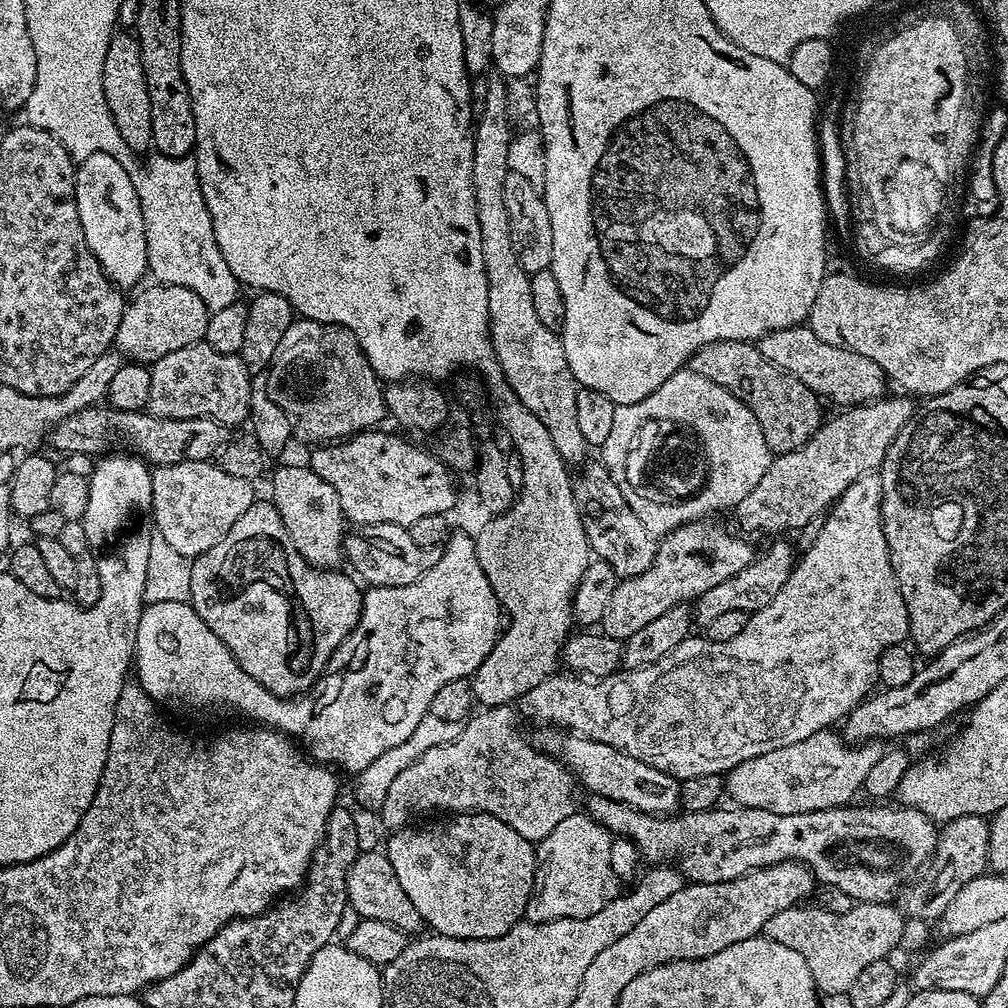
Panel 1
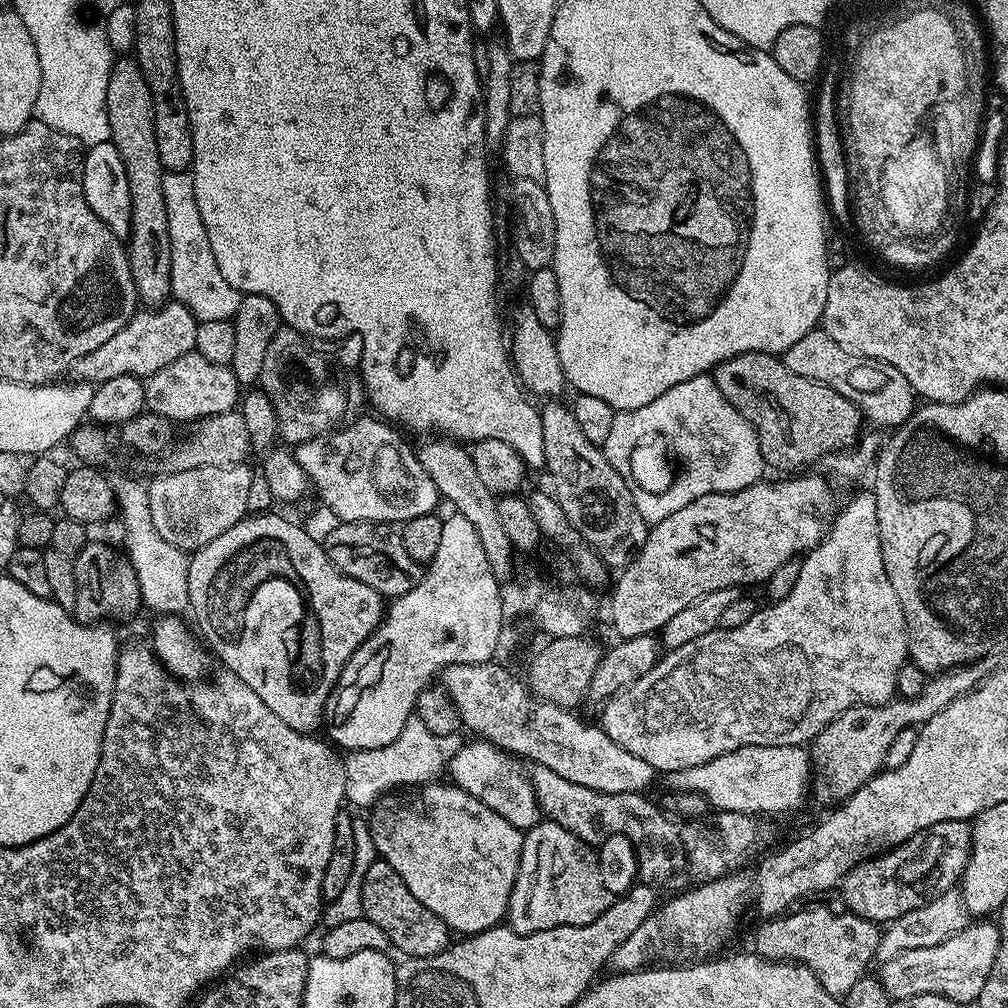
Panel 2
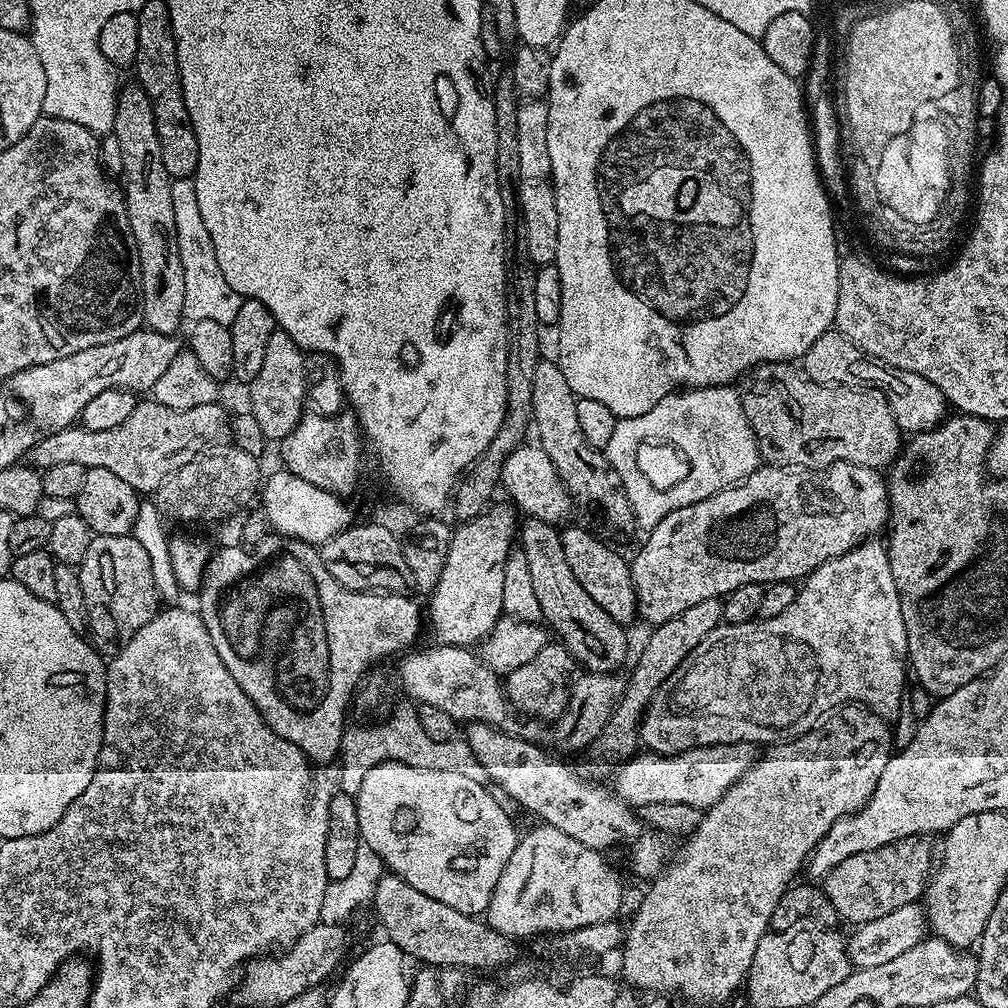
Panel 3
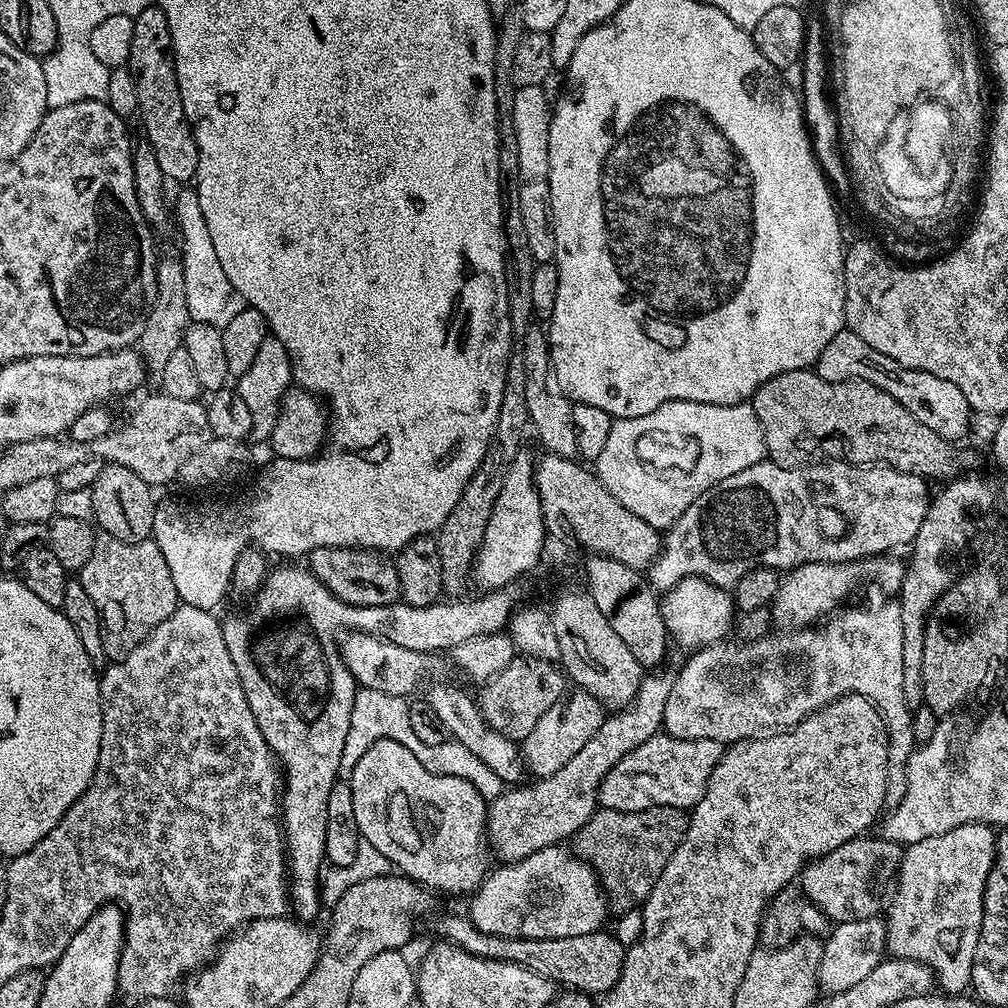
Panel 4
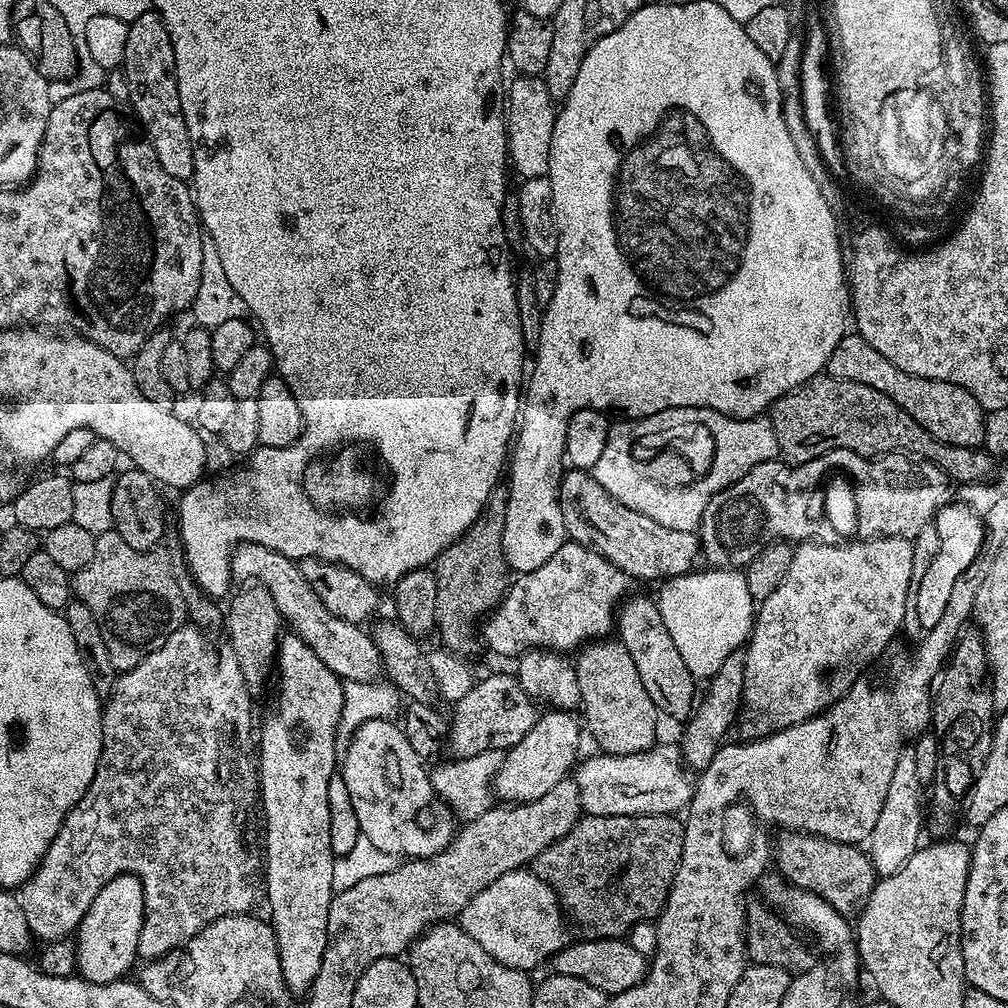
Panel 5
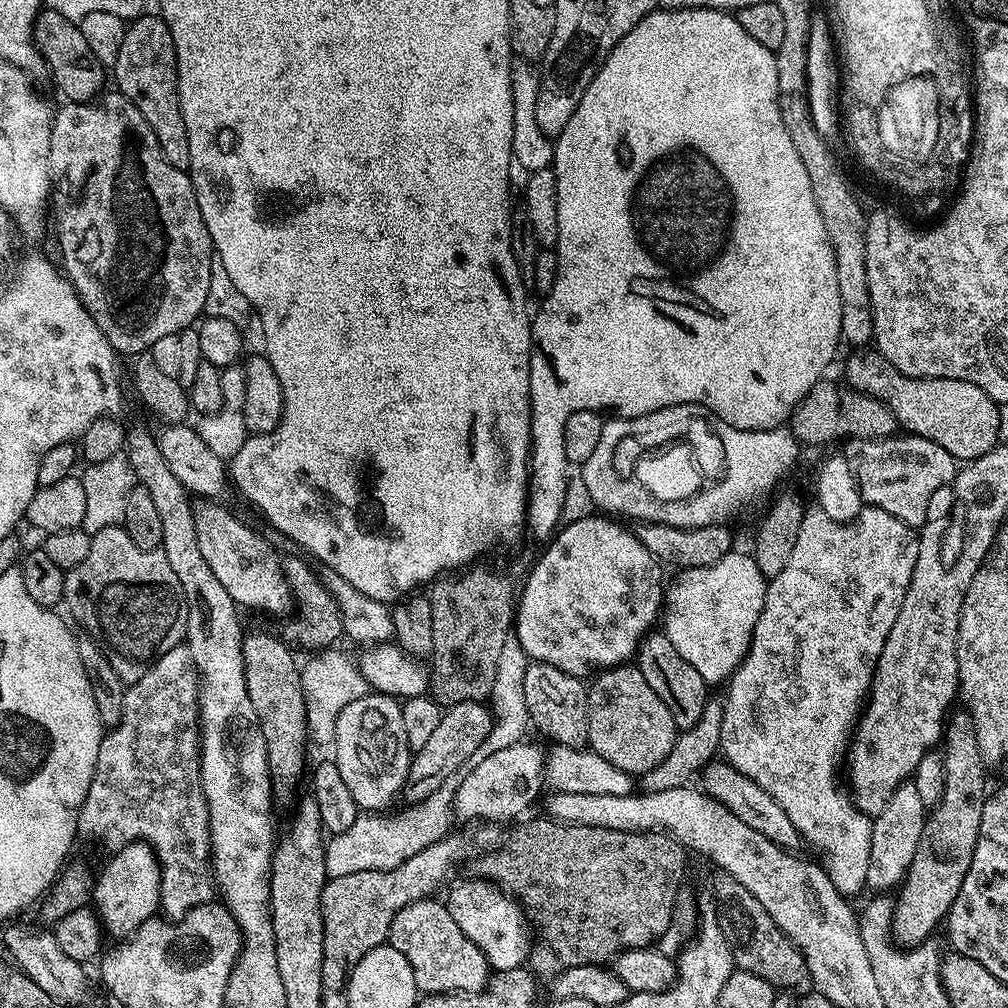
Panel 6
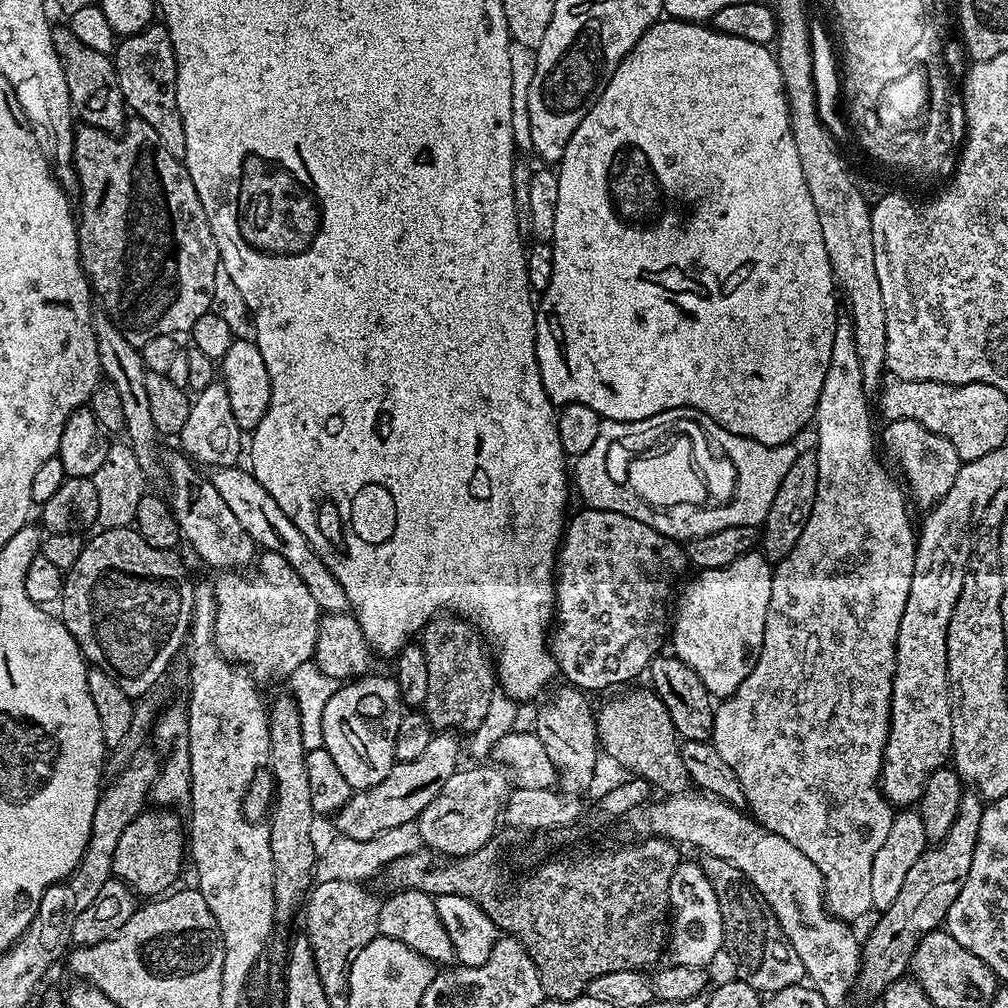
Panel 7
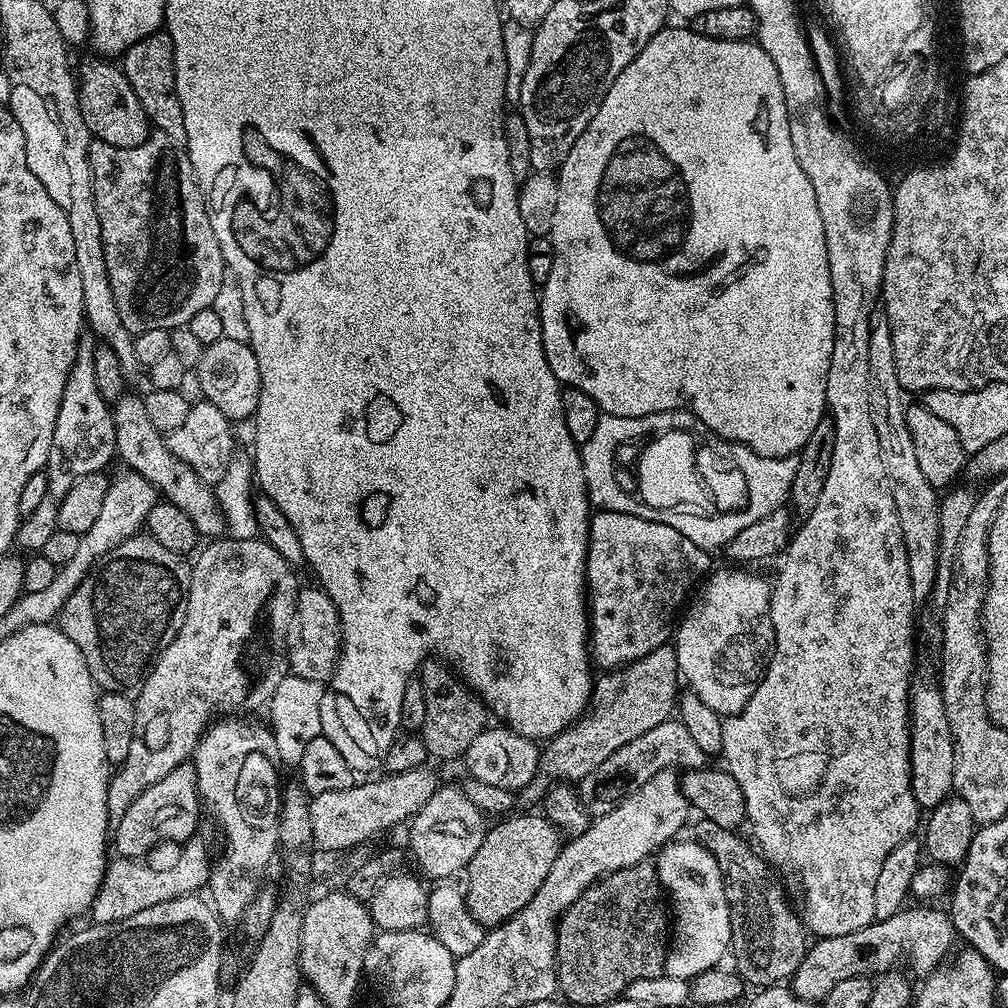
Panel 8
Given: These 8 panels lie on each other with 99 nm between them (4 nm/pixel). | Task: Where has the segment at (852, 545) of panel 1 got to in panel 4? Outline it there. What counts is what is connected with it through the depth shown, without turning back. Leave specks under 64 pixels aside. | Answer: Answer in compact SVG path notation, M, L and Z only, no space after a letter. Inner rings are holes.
M895 599L885 600L888 600L885 604L872 604L869 608L845 607L819 626L780 630L775 633L777 636L769 634L753 644L717 642L693 651L689 655L692 657L672 680L670 698L666 698L663 731L683 740L714 738L731 746L737 740L786 732L840 696L864 696L876 707L884 729L888 731L887 803L899 804L906 794L908 763L918 741L914 736L913 710L906 704L902 690L902 614Z

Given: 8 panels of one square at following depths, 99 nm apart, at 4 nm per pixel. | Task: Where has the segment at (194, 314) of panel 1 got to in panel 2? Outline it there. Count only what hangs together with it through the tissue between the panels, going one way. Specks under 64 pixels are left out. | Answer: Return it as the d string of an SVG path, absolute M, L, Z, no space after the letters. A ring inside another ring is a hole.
M169 302L163 306L153 307L151 310L137 311L132 321L114 338L102 342L98 350L86 354L82 359L77 360L74 365L74 372L77 372L79 379L84 382L99 382L106 378L118 378L118 374L130 374L147 378L156 371L162 370L170 362L181 358L188 352L196 351L196 339L198 338L198 321L190 310L175 302Z

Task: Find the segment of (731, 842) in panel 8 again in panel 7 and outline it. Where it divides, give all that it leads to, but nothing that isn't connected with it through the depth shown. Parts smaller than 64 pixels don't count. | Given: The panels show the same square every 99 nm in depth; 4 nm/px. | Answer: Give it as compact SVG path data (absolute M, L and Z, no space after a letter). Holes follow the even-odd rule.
M705 852L699 857L698 863L706 878L710 878L710 886L714 886L718 910L722 910L724 948L736 963L735 979L754 986L754 990L761 994L786 990L786 986L801 983L806 976L802 960L794 952L791 942L787 940L770 906L756 892L756 889L748 883L738 869L723 858Z

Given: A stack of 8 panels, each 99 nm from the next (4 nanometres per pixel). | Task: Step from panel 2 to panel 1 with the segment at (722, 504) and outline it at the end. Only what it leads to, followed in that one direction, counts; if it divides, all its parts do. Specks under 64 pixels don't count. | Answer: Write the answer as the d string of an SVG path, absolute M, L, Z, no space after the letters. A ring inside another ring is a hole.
M705 518L683 524L657 543L657 553L648 570L617 583L602 621L605 636L628 640L638 634L642 626L666 614L666 610L679 604L691 605L699 596L706 594L706 590L726 582L726 578L734 578L738 570L746 570L746 566L752 564L754 551L748 545L751 543L743 535L727 532L722 525L712 522Z

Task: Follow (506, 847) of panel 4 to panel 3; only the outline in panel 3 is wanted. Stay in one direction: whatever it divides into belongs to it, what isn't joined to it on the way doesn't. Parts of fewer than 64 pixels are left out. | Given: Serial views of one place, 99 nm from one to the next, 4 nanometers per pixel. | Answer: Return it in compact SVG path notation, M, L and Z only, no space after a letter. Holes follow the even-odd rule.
M707 600L690 606L690 610L682 610L649 631L652 633L649 634L648 641L645 642L644 649L641 650L640 657L632 668L632 677L630 675L627 677L624 696L618 702L610 722L606 722L600 737L591 745L590 752L601 756L604 760L619 761L621 758L631 757L637 751L640 744L640 719L644 717L653 693L660 688L660 683L684 661L686 654L690 654L690 650L694 650L694 646L698 646L698 642L702 642L702 638L706 638L710 630L720 625L723 618L723 603L720 600Z

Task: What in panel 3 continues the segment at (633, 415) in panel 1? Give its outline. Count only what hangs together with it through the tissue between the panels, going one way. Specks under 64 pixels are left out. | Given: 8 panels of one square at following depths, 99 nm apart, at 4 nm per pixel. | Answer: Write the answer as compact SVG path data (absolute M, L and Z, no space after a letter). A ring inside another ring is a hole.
M713 386L711 388L689 388L677 390L670 393L662 402L658 402L652 409L654 414L658 412L704 412L710 414L706 422L698 422L698 426L708 426L708 430L718 430L714 436L708 432L708 456L704 458L704 464L692 464L692 476L680 484L680 488L668 492L668 496L659 494L646 494L642 504L634 502L631 504L635 523L641 524L644 530L651 530L655 524L662 522L666 514L670 514L679 508L690 506L694 502L702 502L702 498L710 498L718 494L723 488L731 484L737 484L745 480L754 469L761 467L760 448L756 444L756 435L746 422L746 414L742 410L740 392L732 386ZM714 418L714 420L712 420ZM724 430L724 432L722 432ZM714 446L714 448L712 448Z

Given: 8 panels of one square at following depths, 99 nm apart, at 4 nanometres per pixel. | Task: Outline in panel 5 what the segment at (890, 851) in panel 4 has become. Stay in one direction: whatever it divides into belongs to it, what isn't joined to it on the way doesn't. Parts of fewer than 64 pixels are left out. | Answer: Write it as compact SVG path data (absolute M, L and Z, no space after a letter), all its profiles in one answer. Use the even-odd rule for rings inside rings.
M799 830L781 831L774 840L774 856L784 863L784 878L799 888L821 896L843 914L855 913L868 899L878 879L871 855L862 849L854 844L840 844L825 836L814 836L811 832Z

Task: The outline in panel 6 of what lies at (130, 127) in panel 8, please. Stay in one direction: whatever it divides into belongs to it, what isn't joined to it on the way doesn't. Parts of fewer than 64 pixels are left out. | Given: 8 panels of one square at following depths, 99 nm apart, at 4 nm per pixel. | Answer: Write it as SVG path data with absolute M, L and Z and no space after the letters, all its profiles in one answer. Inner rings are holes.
M41 7L32 27L32 41L40 51L46 72L48 68L57 90L64 95L65 101L91 102L105 91L105 65L100 64L98 58L94 58L94 54L90 54L90 46L86 43L86 38L82 38L82 30L77 21L62 18L62 14L58 14L58 10L53 8Z

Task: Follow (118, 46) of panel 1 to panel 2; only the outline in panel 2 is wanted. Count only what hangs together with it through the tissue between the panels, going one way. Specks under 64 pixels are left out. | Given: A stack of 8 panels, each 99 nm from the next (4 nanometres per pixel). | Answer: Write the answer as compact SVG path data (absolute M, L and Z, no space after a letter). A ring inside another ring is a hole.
M124 54L113 59L110 70L110 82L104 87L106 98L106 114L110 118L111 144L118 150L122 158L122 166L126 166L126 182L130 182L130 206L132 207L132 227L130 241L127 243L130 270L134 274L134 286L139 303L144 306L163 306L169 303L172 295L170 284L170 226L166 214L166 198L162 192L165 169L162 158L158 158L158 142L154 134L154 102L150 98L150 86L146 86L146 78L142 78L140 63L131 55Z

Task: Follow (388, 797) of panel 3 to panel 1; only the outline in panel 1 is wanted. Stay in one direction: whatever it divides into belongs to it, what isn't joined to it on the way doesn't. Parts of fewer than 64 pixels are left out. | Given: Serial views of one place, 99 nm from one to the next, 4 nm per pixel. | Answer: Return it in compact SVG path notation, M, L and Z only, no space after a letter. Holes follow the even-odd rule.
M462 812L449 815L441 820L444 820L441 824L432 824L429 828L412 828L413 826L397 828L389 835L392 837L388 840L386 855L394 874L398 874L398 882L402 882L402 890L406 890L410 902L414 902L414 910L418 910L421 921L427 927L429 924L432 927L429 929L437 936L449 936L463 940L485 940L506 934L506 930L510 930L515 924L519 924L525 919L524 911L532 893L534 874L536 873L536 849L533 841L522 838L522 834L518 834L518 830L510 830L510 826L506 826L506 822L485 812Z

